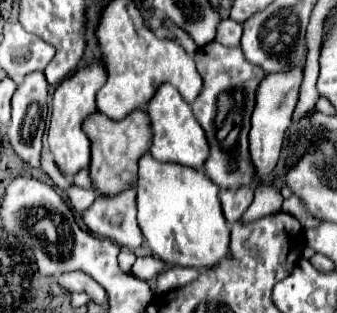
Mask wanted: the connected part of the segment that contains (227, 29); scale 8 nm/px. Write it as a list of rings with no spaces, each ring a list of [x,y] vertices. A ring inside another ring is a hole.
[[[225,18],[221,26],[217,28],[217,42],[223,42],[223,46],[239,46],[241,44],[241,30],[243,26],[231,18]]]

